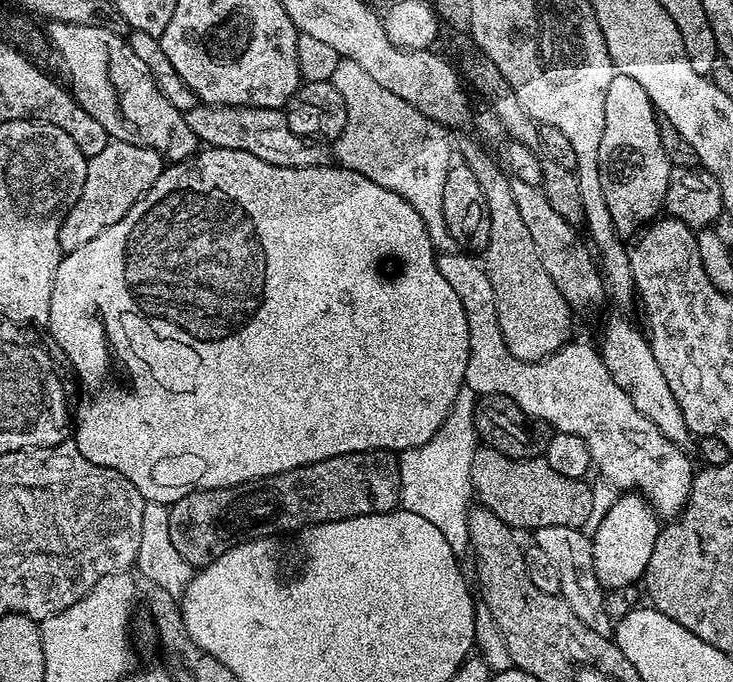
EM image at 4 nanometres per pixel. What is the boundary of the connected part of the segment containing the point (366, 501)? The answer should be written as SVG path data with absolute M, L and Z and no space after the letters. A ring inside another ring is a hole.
M383 450L351 452L233 488L211 488L186 494L168 509L170 538L185 562L199 570L247 540L295 534L301 528L331 520L382 514L393 511L400 503L397 457Z

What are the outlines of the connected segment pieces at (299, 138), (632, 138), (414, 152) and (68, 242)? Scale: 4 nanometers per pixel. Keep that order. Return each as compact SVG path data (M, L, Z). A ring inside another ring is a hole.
M197 103L195 108L184 113L184 117L190 130L194 130L197 141L210 148L246 150L246 154L254 154L254 158L262 158L274 166L282 166L283 168L322 168L330 160L330 148L323 139L298 134L288 125L287 115L274 108L231 108L217 104Z
M616 75L606 90L606 130L602 130L602 142L598 146L598 162L600 163L600 177L602 178L602 190L606 194L606 202L610 210L610 218L614 220L614 226L621 237L639 233L649 222L661 215L668 179L674 165L668 160L663 149L662 138L659 134L661 121L658 113L652 107L650 98L634 78Z
M342 58L331 82L342 94L342 102L346 102L346 126L334 141L335 163L406 198L418 210L418 218L422 218L437 253L457 251L456 239L446 226L446 214L442 214L442 190L446 190L446 174L454 163L449 129L414 110L410 102L402 102L398 94L390 94L353 60Z
M113 139L102 150L102 154L94 154L88 161L86 182L82 186L82 194L78 202L64 214L60 227L61 253L78 250L78 246L86 246L106 226L114 226L158 182L164 172L166 161L154 149L137 144L127 144L125 140Z

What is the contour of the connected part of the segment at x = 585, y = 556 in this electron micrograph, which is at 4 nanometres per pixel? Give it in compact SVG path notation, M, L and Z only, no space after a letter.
M542 526L535 529L534 543L542 546L542 550L554 561L560 579L560 595L570 606L570 610L574 610L574 614L578 614L578 618L590 630L611 633L614 620L608 617L608 612L604 609L606 590L598 582L598 574L594 570L591 535L570 526Z

